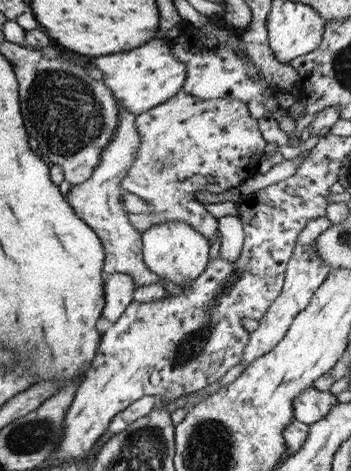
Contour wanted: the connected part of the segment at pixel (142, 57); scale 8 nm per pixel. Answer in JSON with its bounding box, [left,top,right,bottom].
[95,37,186,116]

